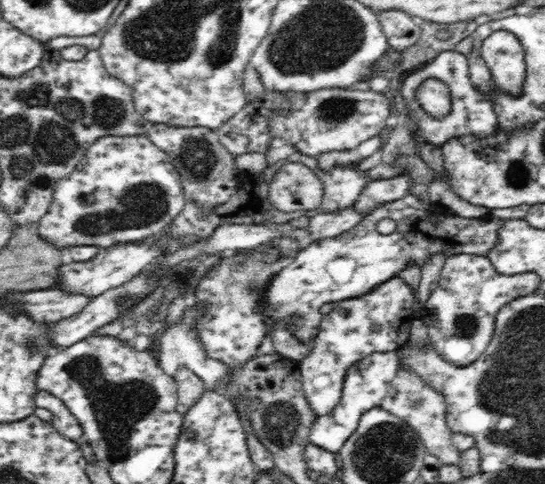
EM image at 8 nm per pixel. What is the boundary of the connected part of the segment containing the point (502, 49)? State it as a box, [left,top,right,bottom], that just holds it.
[481,31,526,96]

